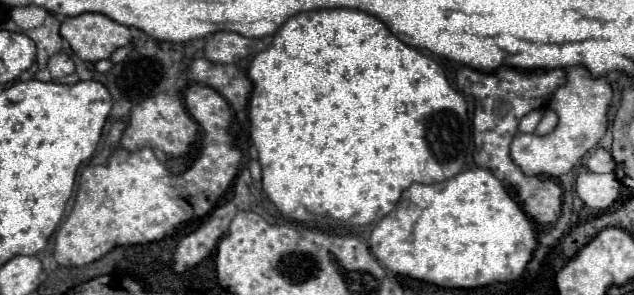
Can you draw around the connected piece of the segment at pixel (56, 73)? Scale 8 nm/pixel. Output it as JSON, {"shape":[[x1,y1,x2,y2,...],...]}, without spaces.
{"shape":[[56,53,56,55,50,57,50,61,48,61,48,71,50,71,50,75,52,75,54,81,60,81,60,79,64,79,66,75,72,75,72,73,74,73,74,63,72,63,72,59,70,59,68,55]]}

